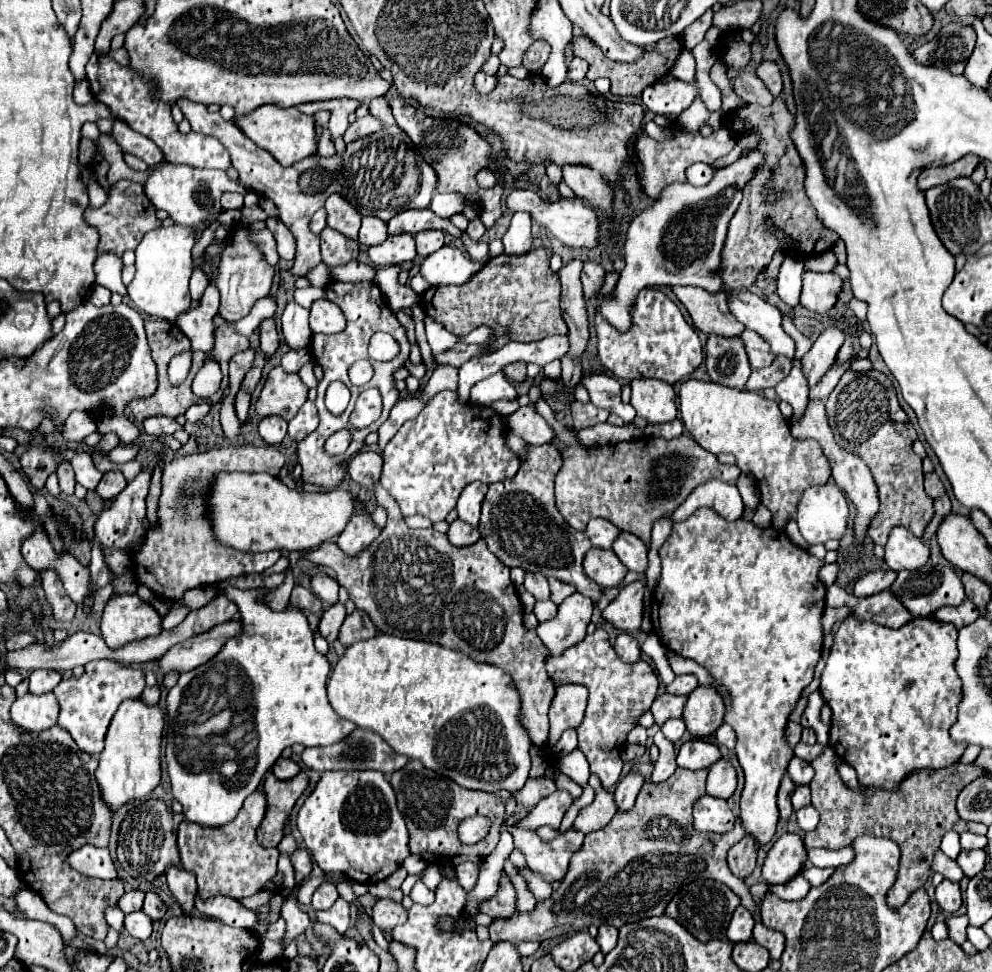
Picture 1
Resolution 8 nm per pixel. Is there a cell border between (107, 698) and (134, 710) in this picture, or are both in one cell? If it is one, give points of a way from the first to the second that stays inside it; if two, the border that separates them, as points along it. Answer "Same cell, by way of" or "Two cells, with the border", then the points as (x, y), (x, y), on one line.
Two cells, with the border (98, 757), (104, 748), (104, 739), (108, 727), (118, 707), (128, 699), (141, 698)

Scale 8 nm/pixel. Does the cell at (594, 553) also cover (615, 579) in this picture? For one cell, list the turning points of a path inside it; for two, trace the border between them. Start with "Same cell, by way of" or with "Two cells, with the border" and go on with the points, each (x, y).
Same cell, by way of (598, 564)

